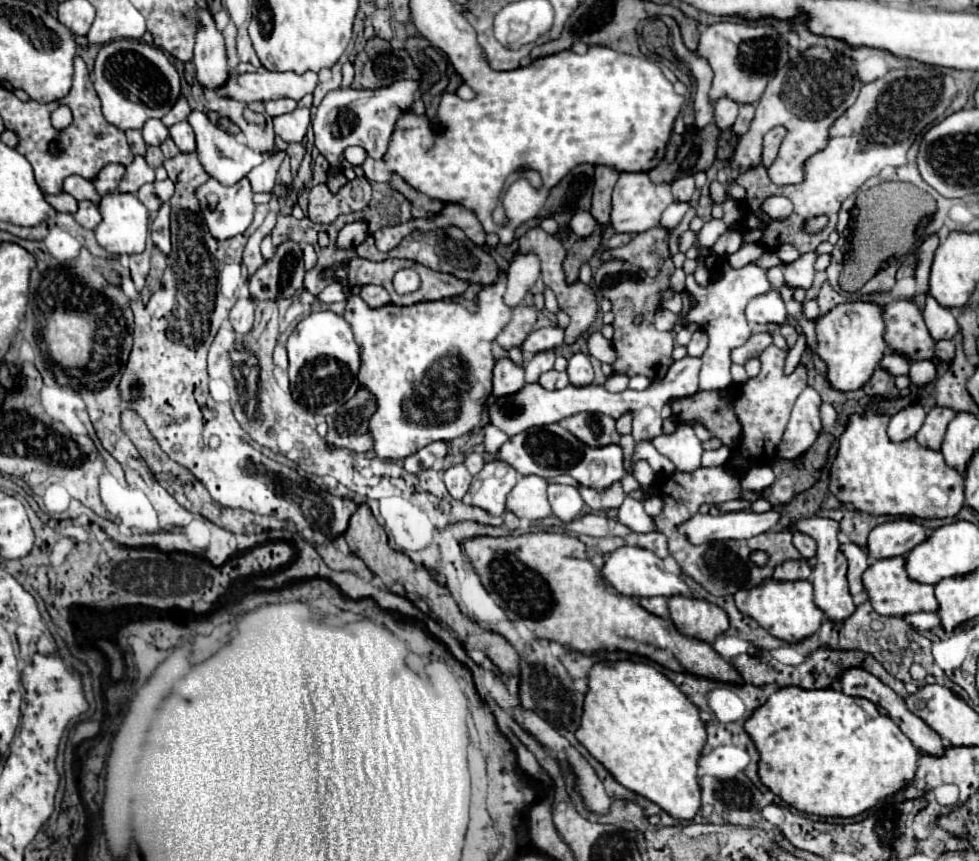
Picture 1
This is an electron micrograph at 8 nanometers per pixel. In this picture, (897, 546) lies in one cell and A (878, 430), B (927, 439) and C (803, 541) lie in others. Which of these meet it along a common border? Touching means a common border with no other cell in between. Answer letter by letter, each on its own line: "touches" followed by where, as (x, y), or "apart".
A: touches (912, 518)
B: apart
C: apart

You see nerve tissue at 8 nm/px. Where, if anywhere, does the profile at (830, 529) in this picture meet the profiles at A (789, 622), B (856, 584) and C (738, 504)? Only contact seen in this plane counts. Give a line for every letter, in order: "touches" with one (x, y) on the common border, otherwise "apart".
A: touches (815, 601)
B: touches (847, 570)
C: apart

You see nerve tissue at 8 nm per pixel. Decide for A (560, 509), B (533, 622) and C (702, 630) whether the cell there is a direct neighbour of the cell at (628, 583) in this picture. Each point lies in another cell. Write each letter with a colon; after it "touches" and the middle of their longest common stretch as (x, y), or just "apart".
A: apart
B: touches (612, 587)
C: touches (681, 595)

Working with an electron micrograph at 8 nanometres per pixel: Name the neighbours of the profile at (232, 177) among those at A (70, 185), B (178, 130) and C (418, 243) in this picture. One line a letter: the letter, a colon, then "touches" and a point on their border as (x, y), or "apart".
A: apart
B: touches (193, 132)
C: apart

